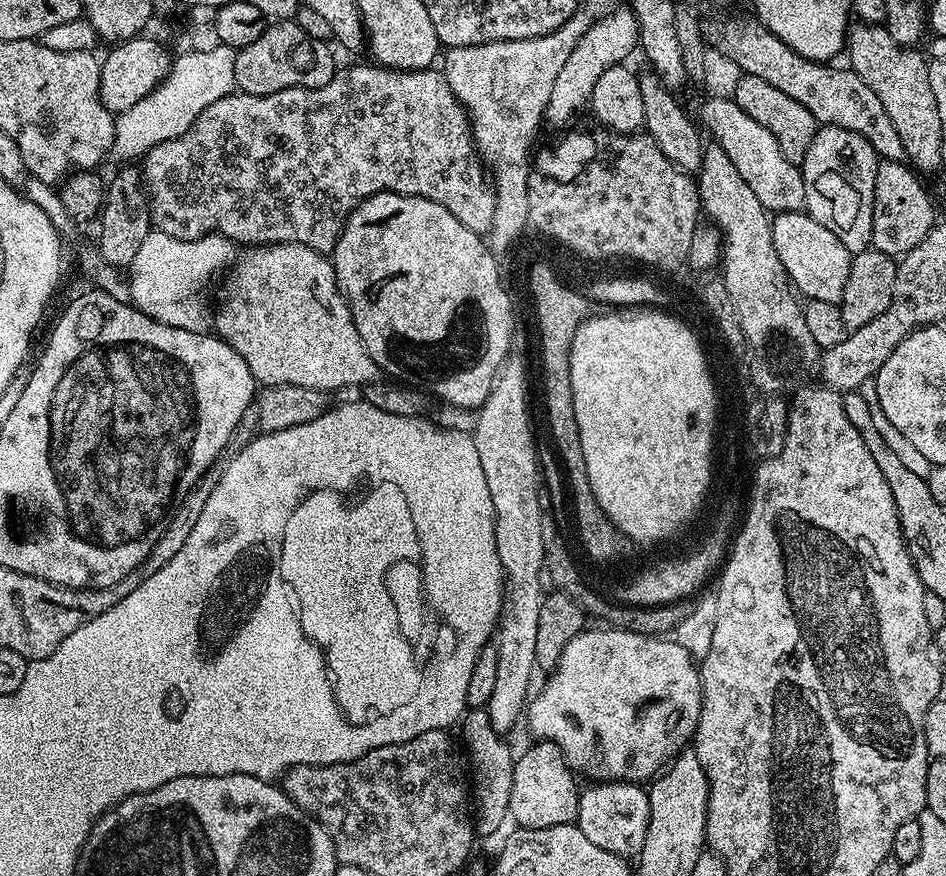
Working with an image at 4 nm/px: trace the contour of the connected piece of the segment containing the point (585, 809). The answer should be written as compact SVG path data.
M596 782L593 788L584 788L575 825L602 850L625 858L639 857L646 842L646 830L650 826L650 802L647 791L636 782Z

